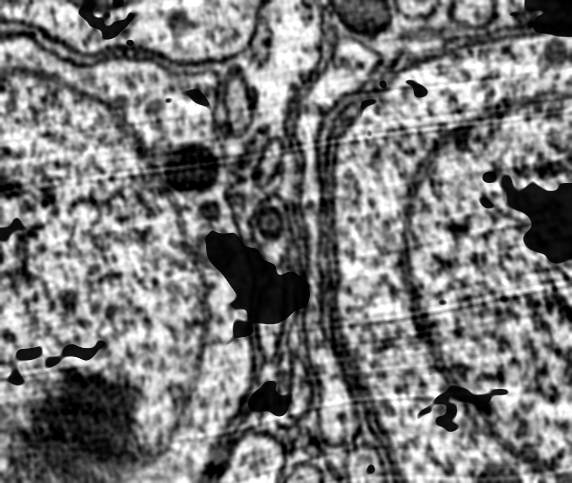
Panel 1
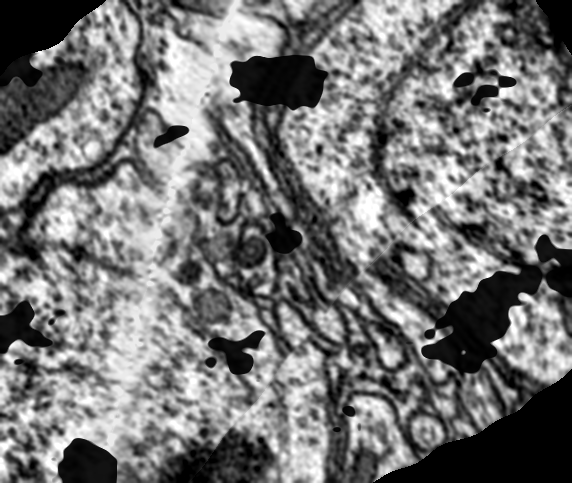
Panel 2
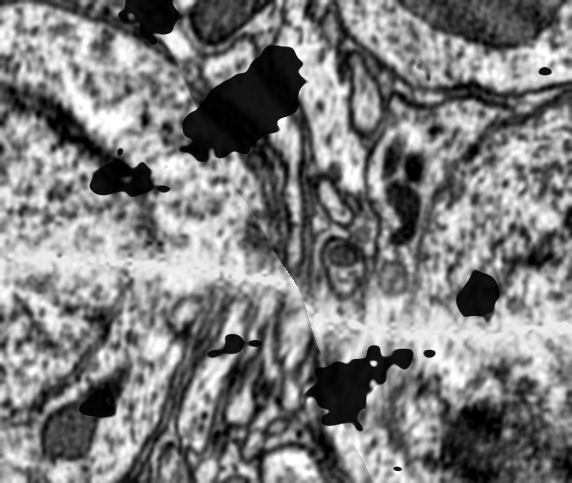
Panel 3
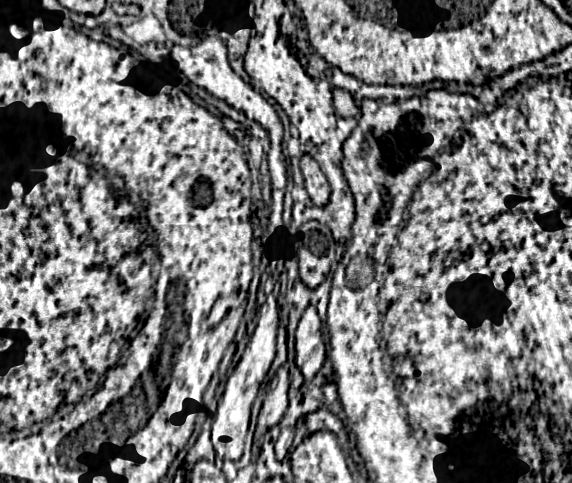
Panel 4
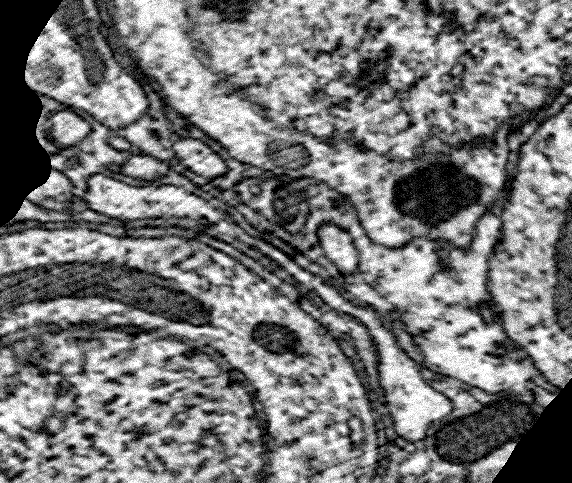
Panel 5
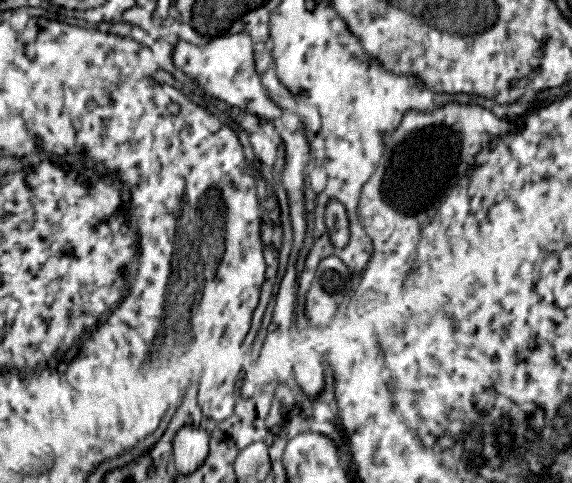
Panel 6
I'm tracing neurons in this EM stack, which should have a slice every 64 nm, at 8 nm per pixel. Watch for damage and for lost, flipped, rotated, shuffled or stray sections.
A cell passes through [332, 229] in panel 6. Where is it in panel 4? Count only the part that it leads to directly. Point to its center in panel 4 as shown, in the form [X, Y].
[317, 186]

